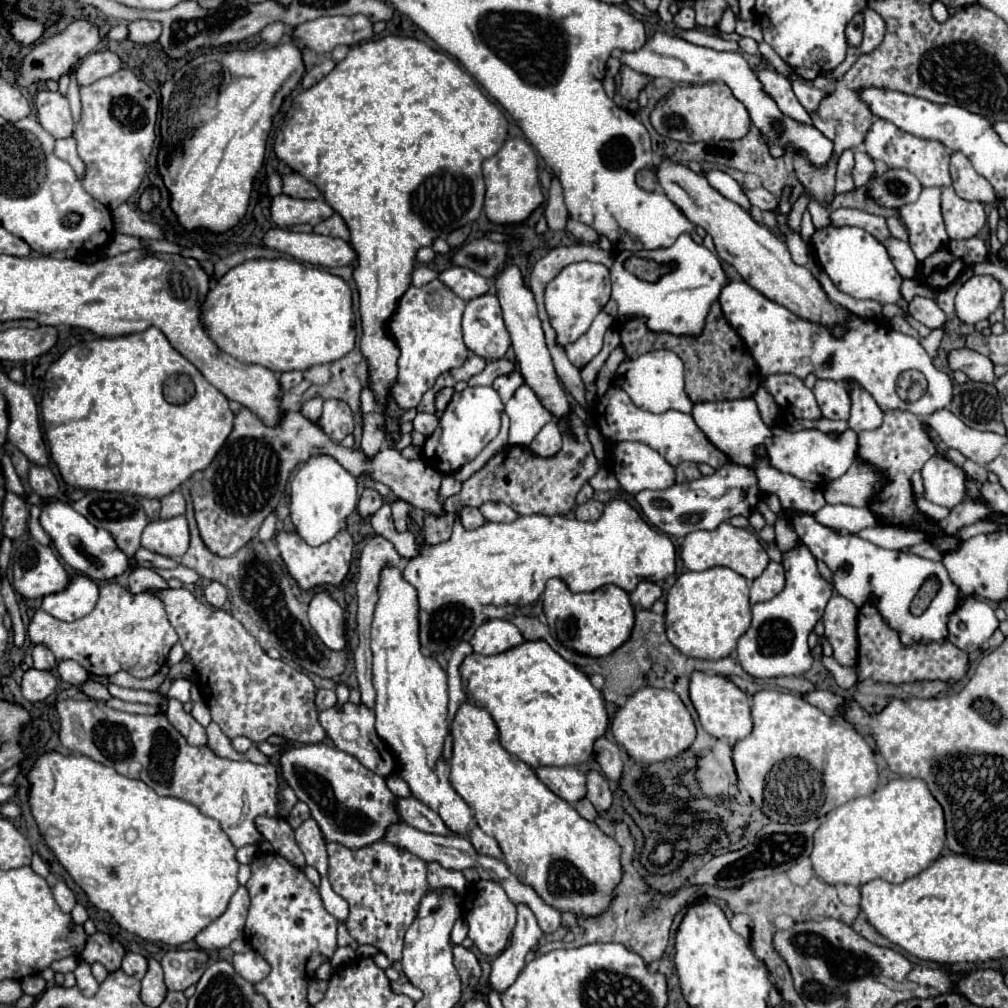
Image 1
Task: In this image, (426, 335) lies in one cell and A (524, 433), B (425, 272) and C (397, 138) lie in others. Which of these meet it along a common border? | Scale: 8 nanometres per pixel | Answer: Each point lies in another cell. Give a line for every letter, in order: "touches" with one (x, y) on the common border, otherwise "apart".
A: apart
B: touches (424, 284)
C: touches (395, 341)

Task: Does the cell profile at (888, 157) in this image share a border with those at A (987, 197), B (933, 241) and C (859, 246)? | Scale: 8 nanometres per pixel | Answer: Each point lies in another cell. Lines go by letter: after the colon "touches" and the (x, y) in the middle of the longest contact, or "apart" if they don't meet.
A: touches (949, 169)
B: touches (933, 186)
C: apart

